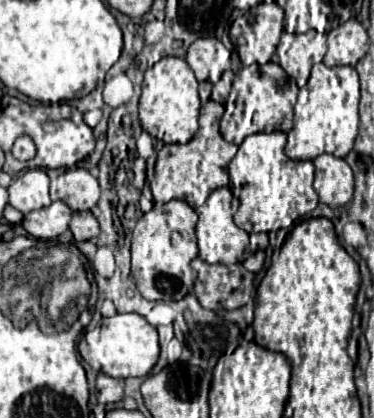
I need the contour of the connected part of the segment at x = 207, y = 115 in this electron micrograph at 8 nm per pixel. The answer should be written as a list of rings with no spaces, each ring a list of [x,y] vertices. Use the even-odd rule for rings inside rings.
[[[208,100],[200,110],[200,130],[194,134],[194,138],[186,144],[166,144],[158,152],[155,176],[150,184],[156,204],[166,204],[176,198],[188,202],[192,208],[198,208],[216,188],[228,186],[228,164],[234,158],[238,146],[222,138],[220,134],[222,114],[224,106]]]

